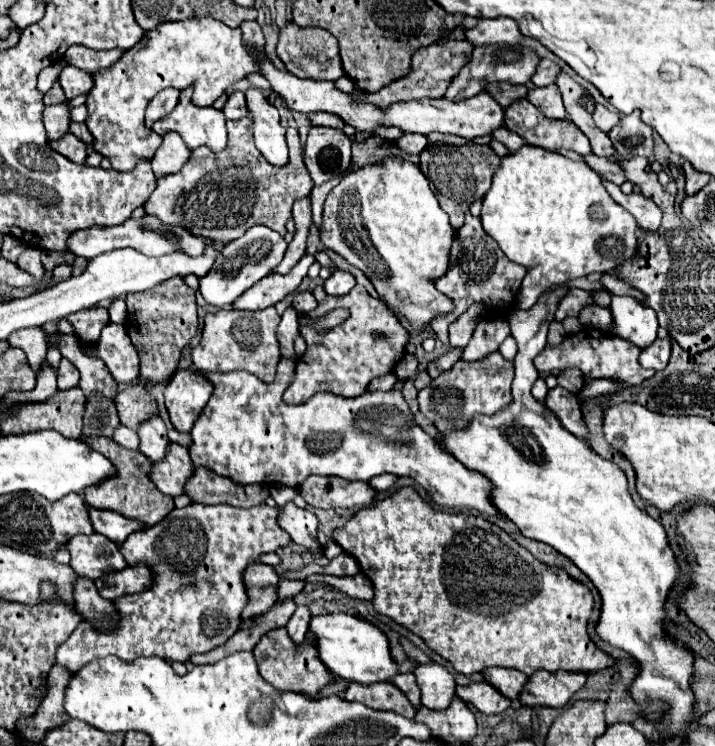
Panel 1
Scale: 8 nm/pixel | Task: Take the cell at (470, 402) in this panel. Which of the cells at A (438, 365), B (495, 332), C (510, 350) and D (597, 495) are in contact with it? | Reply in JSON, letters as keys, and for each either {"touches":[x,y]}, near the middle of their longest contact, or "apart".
{"A":{"touches":[447,369]},"B":{"touches":[479,359]},"C":{"touches":[504,357]},"D":{"touches":[492,413]}}

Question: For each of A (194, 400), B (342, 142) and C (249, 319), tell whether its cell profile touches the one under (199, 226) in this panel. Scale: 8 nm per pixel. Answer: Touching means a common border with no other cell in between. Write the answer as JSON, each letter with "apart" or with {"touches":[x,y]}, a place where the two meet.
{"A":"apart","B":{"touches":[306,167]},"C":"apart"}

